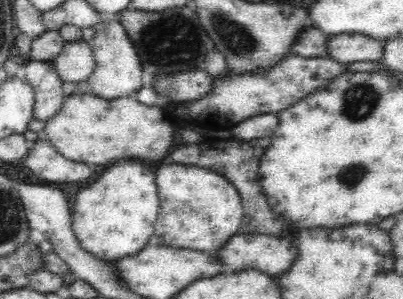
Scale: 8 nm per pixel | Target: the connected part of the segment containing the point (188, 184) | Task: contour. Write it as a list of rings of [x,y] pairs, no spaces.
[[[163,164],[155,174],[161,202],[154,226],[155,240],[165,246],[215,254],[231,236],[239,233],[244,216],[242,200],[235,186],[223,175],[183,164]]]

